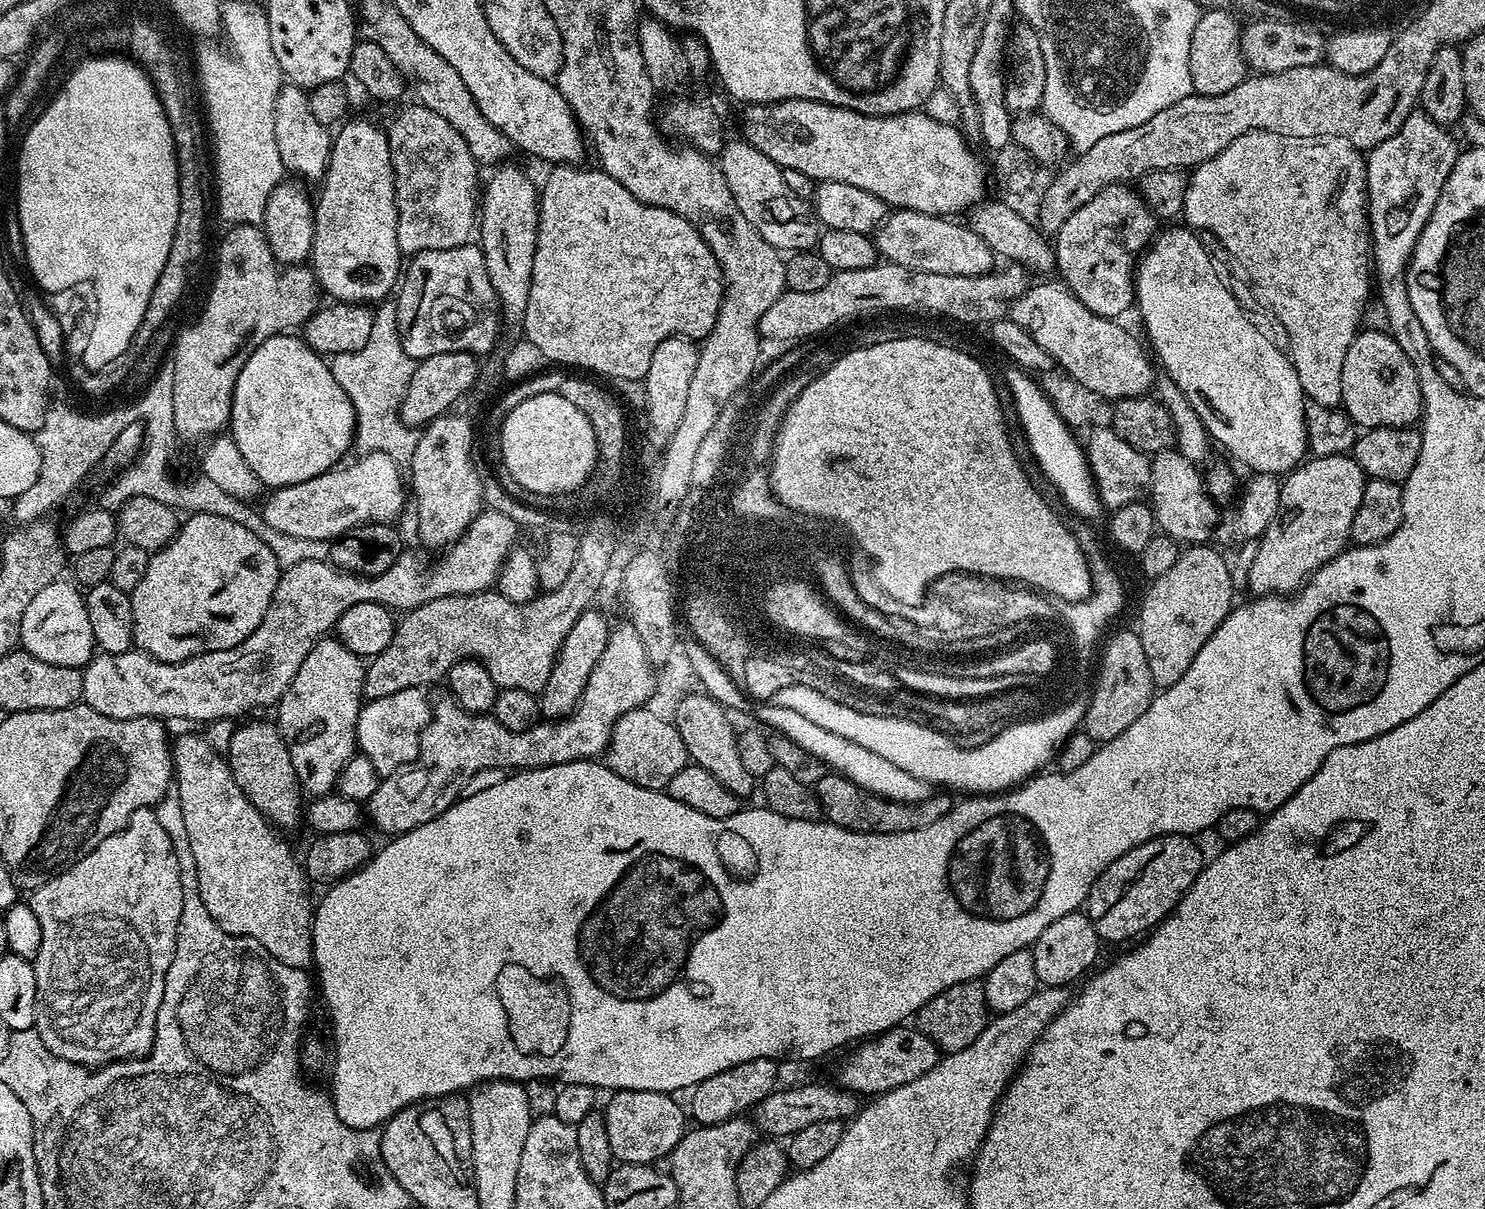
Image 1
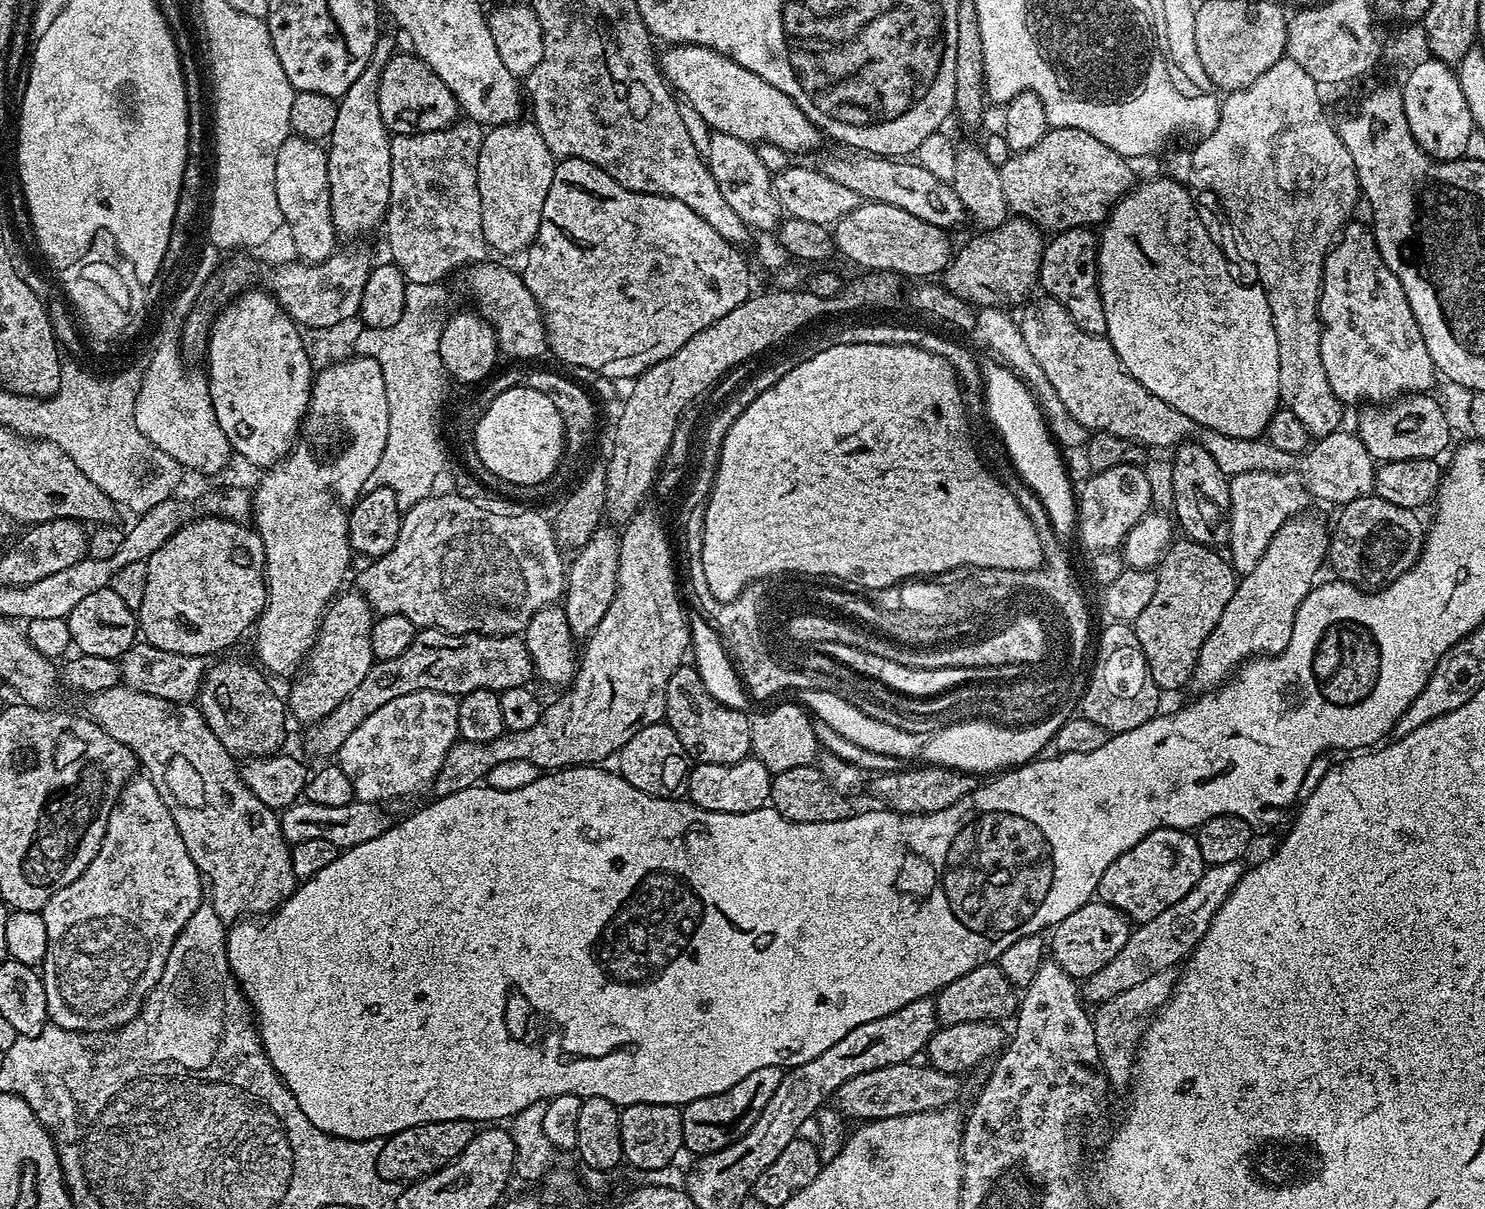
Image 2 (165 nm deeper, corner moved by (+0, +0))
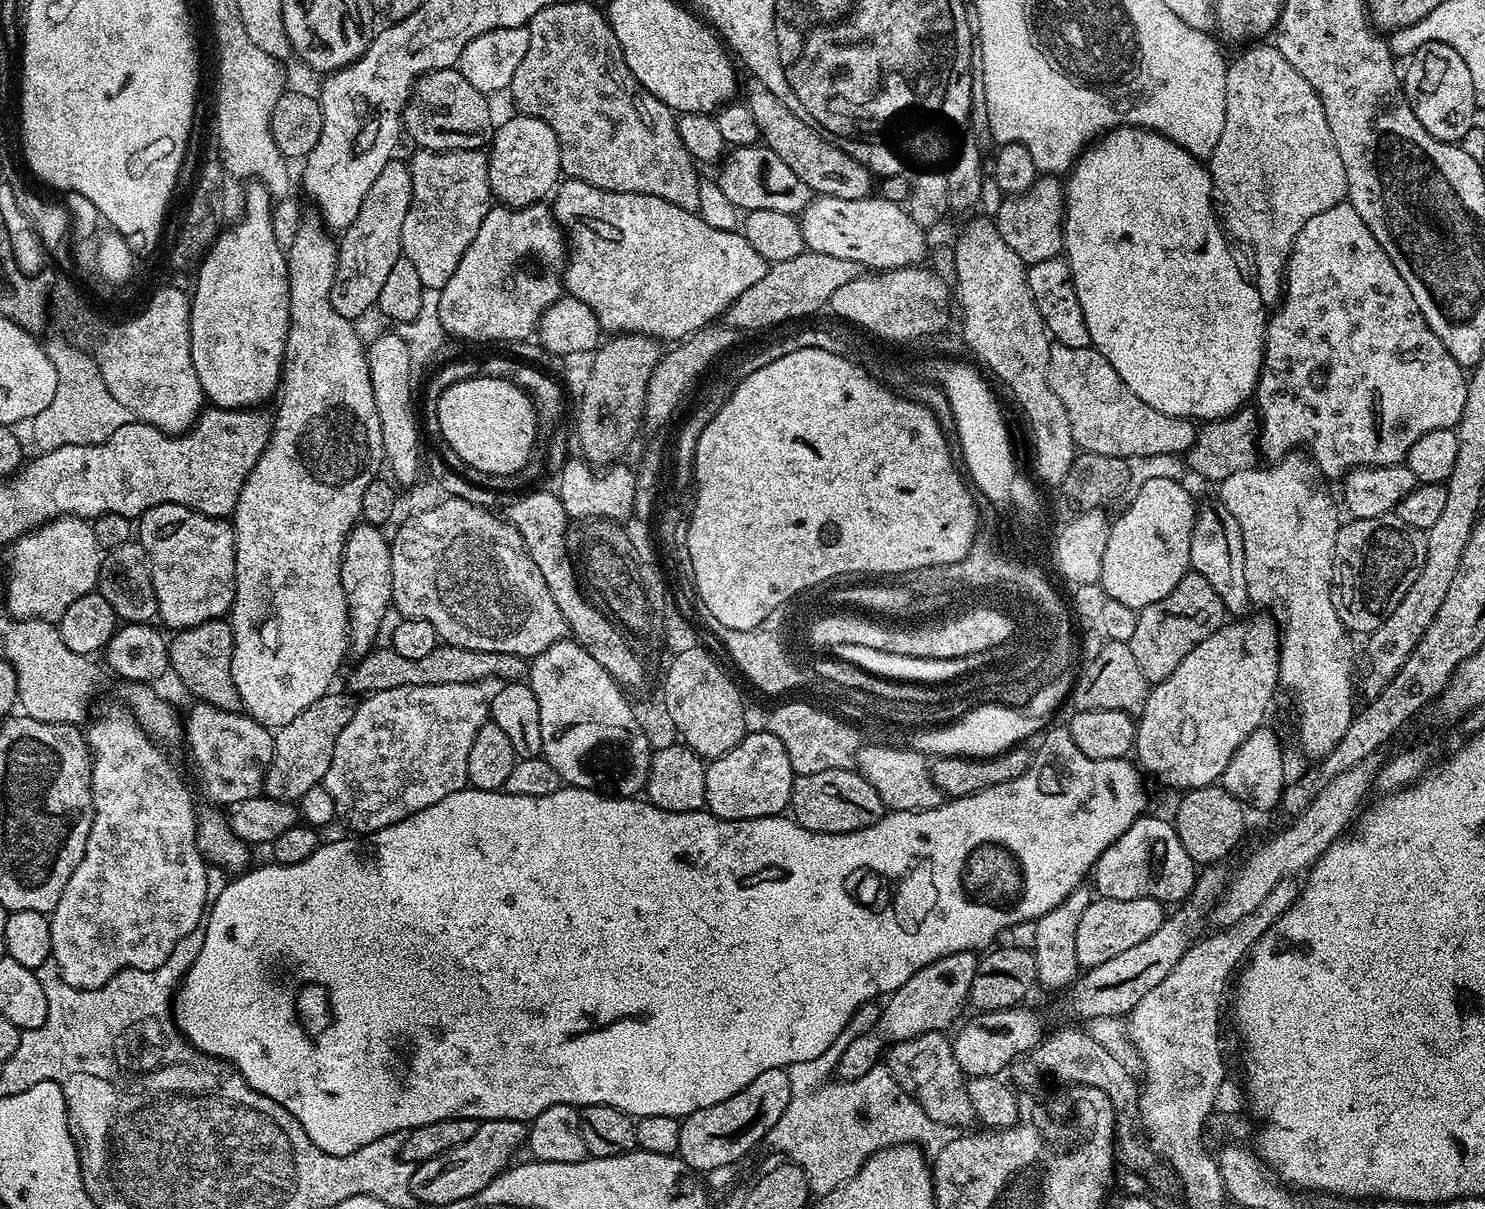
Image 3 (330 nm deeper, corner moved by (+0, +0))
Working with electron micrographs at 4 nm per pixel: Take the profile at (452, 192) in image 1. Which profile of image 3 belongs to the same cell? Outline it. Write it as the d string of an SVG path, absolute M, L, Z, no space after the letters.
M479 148L470 150L454 150L453 152L413 151L412 160L407 161L412 183L412 201L406 214L406 222L402 222L402 242L400 251L403 259L410 261L422 278L422 286L426 288L444 288L450 282L450 274L458 270L458 262L462 262L462 254L466 254L466 246L474 242L474 234L478 234L478 226L482 226L482 218L486 218L494 197L488 185L488 158Z

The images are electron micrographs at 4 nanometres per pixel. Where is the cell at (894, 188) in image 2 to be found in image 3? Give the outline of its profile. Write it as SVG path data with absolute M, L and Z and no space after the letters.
M748 78L745 84L743 81L742 100L748 105L750 114L754 114L754 122L758 122L763 147L774 150L774 154L778 154L778 158L782 158L782 162L786 162L786 166L790 166L790 170L794 170L794 174L798 174L798 178L802 178L802 182L810 186L813 194L851 200L873 195L873 173L869 172L866 166L862 166L862 162L850 158L846 150L822 138L818 130L806 126L806 122L798 118L798 114L786 110L786 105L775 94L770 94L770 90L766 90L760 80Z

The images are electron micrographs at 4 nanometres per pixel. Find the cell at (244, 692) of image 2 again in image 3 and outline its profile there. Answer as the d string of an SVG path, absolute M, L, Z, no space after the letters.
M227 619L207 620L193 628L182 628L176 637L168 640L168 662L171 675L180 679L180 684L196 696L197 701L214 706L218 710L240 712L238 686L232 677L232 655L234 654L234 634Z

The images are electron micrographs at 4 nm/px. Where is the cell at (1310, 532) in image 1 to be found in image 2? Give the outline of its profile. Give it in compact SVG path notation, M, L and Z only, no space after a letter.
M1308 515L1293 516L1286 521L1278 534L1270 540L1266 554L1258 558L1258 566L1254 566L1252 572L1243 573L1234 590L1234 598L1226 602L1226 610L1222 610L1222 618L1218 618L1218 626L1214 626L1214 630L1210 630L1210 638L1202 642L1202 650L1198 654L1198 662L1194 666L1190 681L1191 687L1197 688L1197 693L1208 694L1219 688L1245 660L1279 656L1286 650L1290 634L1294 634L1298 606L1302 606L1306 594L1310 594L1310 590L1317 583L1316 575L1319 574L1320 567L1325 567L1328 559L1329 525L1324 525L1316 516Z

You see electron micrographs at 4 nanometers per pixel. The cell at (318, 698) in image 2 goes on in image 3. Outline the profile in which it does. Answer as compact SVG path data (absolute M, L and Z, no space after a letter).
M357 523L346 538L340 563L342 590L348 603L348 650L359 658L377 647L380 627L388 616L392 602L392 546L374 524Z

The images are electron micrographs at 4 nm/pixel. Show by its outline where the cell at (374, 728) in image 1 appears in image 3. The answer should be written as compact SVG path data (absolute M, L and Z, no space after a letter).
M450 682L442 686L398 686L394 690L382 690L365 695L357 703L354 710L354 718L346 722L346 730L338 734L338 742L334 742L334 754L330 758L330 770L326 770L323 786L334 798L334 810L337 817L348 828L353 828L353 833L367 834L377 832L386 826L394 826L406 818L413 816L418 810L426 810L426 806L434 806L446 798L446 794L462 790L468 784L468 759L470 758L470 746L474 746L474 738L478 738L478 730L489 723L490 720L490 696L485 689L478 684L459 684Z

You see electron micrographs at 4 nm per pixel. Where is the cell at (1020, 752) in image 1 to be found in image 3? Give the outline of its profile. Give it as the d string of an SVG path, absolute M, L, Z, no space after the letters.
M1060 676L1052 688L1044 688L1036 696L1036 704L1028 708L1028 712L1004 711L1004 709L986 710L978 712L974 718L961 721L956 728L944 729L944 732L917 733L913 736L907 747L912 748L915 752L924 753L925 757L935 758L938 756L971 756L973 758L983 758L986 756L998 756L1007 753L1007 748L1012 748L1015 744L1023 742L1027 736L1043 733L1049 727L1048 719L1052 716L1052 711L1060 703L1067 701L1072 694L1072 683L1068 681L1068 676Z

